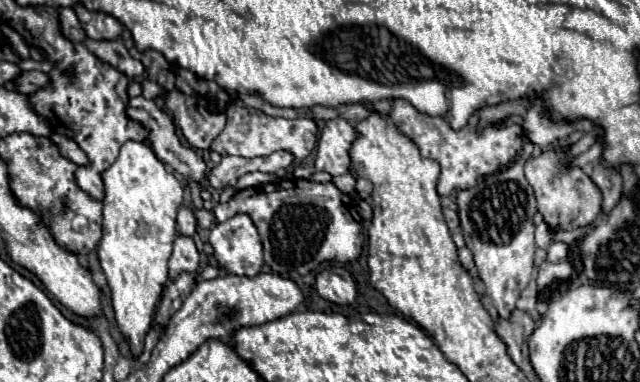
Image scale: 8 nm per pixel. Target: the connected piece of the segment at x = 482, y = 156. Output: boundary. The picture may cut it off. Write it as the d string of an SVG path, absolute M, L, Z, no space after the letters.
M394 100L390 122L418 146L422 156L432 158L440 164L440 170L442 170L440 180L438 180L440 196L456 196L460 190L474 188L480 176L494 174L500 166L510 164L510 160L514 160L514 156L524 144L524 130L516 124L510 128L498 128L498 130L494 130L494 126L488 126L482 134L478 134L476 132L478 114L474 114L468 126L456 132L448 126L446 120L420 114L406 100Z

